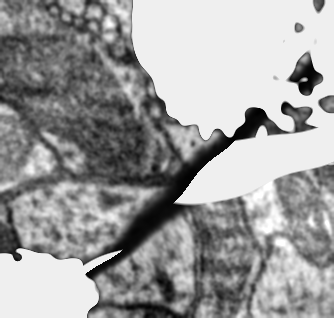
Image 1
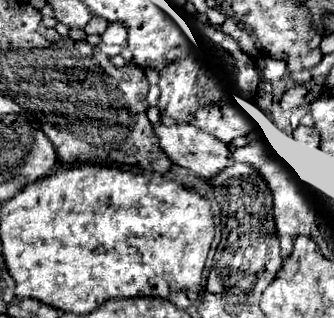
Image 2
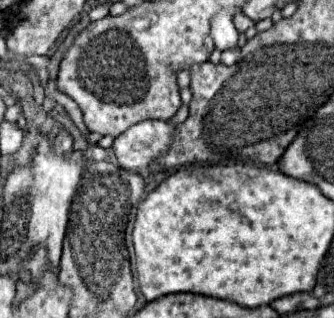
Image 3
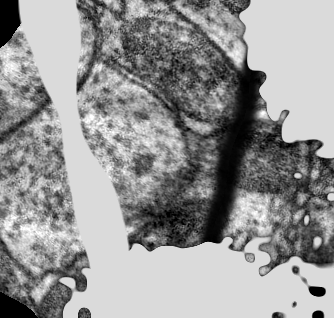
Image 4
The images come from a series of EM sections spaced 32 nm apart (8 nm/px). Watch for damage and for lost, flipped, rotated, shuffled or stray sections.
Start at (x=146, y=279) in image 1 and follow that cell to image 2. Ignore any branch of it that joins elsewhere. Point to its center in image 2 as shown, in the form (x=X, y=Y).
(x=89, y=236)

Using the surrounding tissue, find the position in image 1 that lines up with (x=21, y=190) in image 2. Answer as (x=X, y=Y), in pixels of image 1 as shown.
(x=28, y=186)

